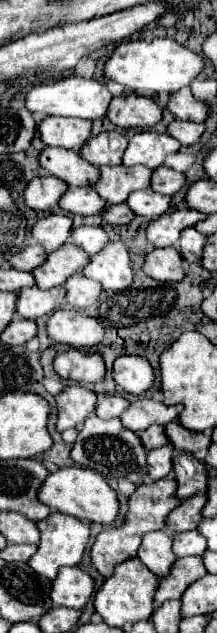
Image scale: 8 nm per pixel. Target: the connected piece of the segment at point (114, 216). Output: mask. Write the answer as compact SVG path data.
M121 203L121 205L109 205L107 211L103 213L103 219L111 225L127 225L133 221L133 211L129 209L127 203Z

